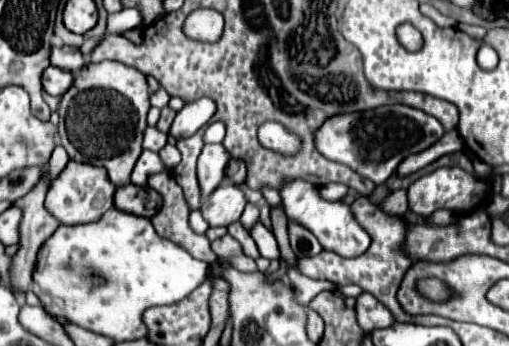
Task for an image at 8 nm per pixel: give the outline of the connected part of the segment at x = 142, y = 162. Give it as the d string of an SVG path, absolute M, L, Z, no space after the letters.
M144 150L134 166L130 181L134 185L141 187L147 184L149 176L158 174L162 170L166 170L166 166L160 160L160 156L156 152L152 152L152 150Z

